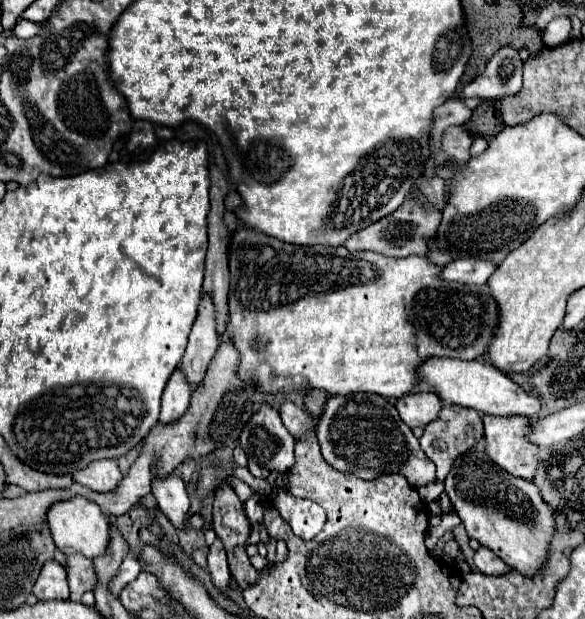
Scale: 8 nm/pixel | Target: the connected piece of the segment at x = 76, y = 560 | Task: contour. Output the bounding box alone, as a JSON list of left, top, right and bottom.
[66,554,98,602]

